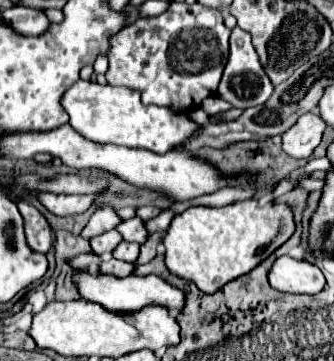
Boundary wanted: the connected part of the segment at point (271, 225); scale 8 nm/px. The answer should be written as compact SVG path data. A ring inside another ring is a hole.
M242 200L224 208L196 206L174 216L166 236L166 266L172 274L194 282L202 292L212 294L224 284L252 272L292 234L296 222L288 204Z

